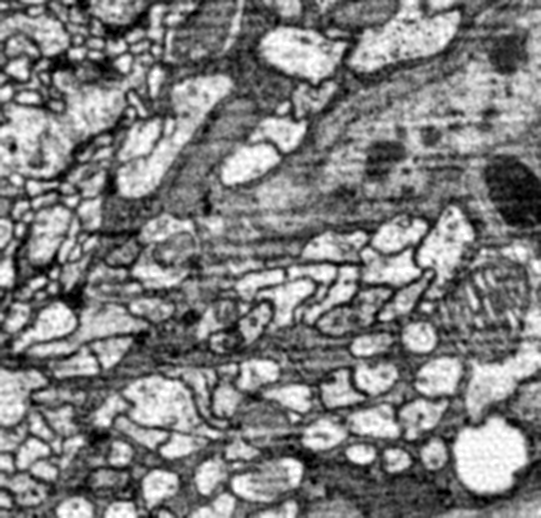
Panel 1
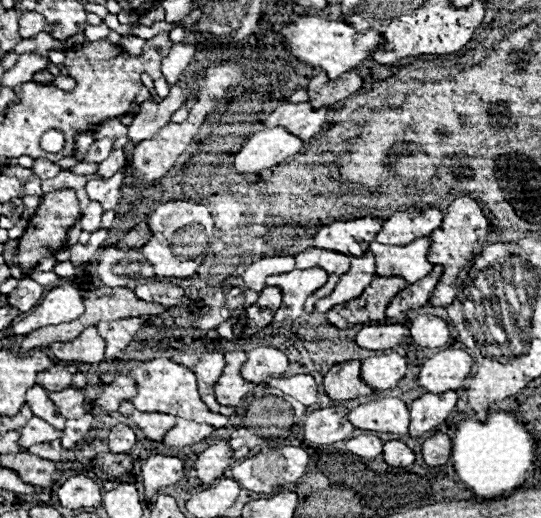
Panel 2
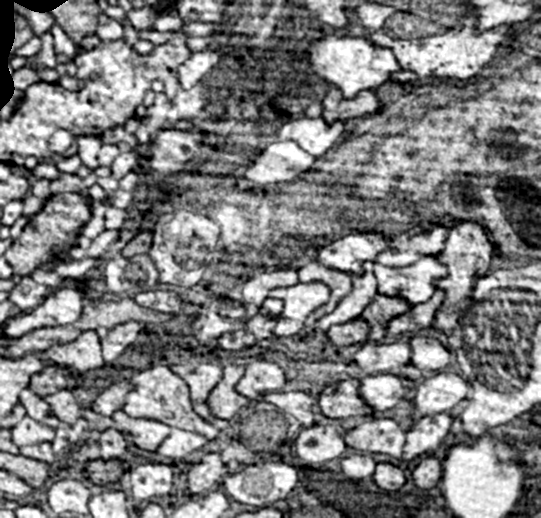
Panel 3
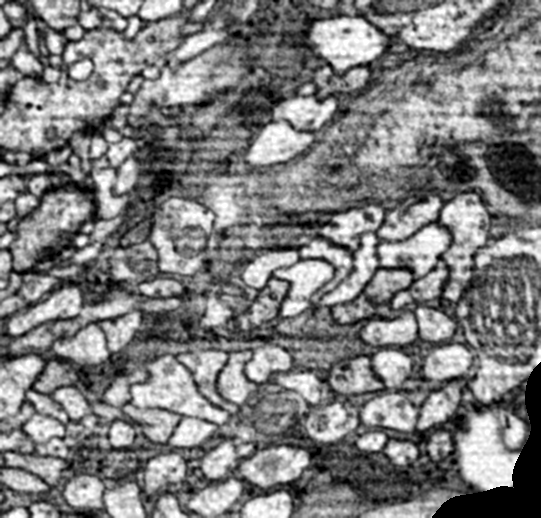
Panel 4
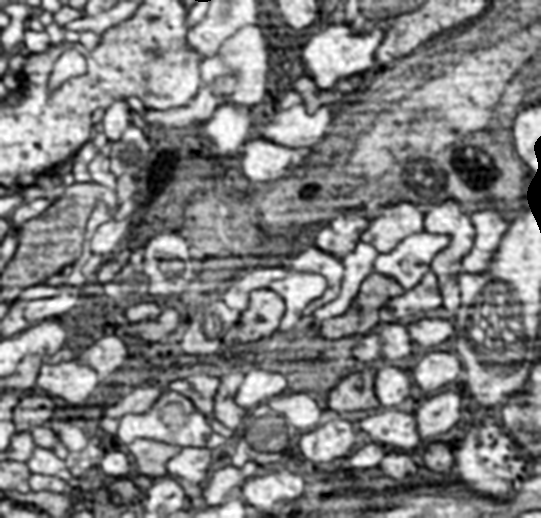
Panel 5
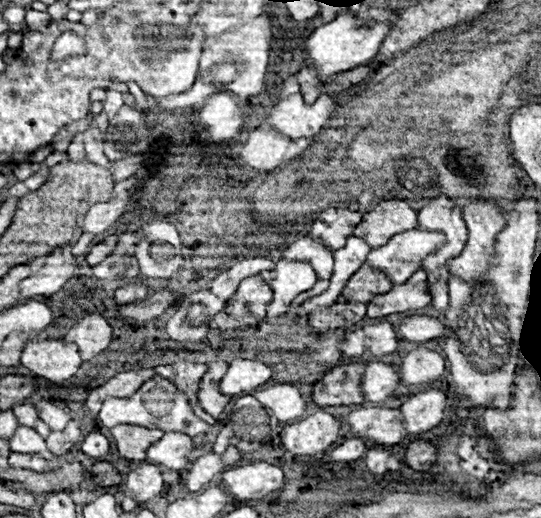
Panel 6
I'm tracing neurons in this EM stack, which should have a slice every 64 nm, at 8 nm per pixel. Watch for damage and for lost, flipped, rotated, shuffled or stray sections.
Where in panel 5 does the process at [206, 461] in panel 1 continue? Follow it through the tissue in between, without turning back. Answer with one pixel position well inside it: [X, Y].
[223, 481]

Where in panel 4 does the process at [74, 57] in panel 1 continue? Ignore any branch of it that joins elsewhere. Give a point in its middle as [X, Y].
[89, 21]

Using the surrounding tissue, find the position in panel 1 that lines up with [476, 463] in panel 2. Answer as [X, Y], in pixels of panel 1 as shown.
[475, 464]

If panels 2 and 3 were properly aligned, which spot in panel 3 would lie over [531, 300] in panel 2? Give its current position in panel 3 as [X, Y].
[529, 332]

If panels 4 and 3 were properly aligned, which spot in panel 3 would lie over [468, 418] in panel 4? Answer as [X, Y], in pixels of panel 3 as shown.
[459, 446]

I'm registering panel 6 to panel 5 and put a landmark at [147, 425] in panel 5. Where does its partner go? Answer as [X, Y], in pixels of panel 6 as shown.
[129, 409]

